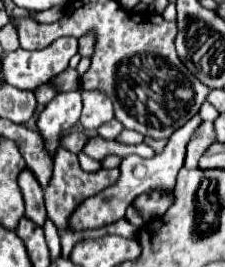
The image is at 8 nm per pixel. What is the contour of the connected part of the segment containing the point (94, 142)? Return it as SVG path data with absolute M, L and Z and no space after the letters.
M92 137L88 141L88 145L84 147L84 153L94 157L94 159L104 159L108 155L118 155L118 157L126 157L126 155L140 155L140 157L154 157L154 151L146 145L124 145L124 143L116 143L116 141L106 141L102 137Z

